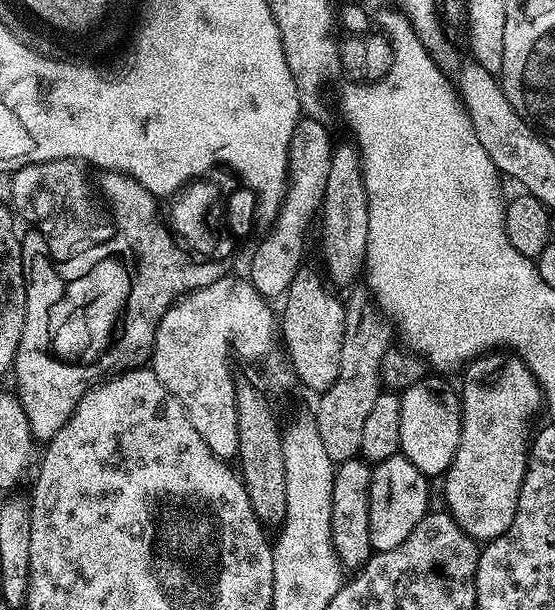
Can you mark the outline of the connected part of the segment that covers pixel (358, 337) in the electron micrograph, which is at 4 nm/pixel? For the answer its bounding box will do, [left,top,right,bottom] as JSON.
[315,293,395,463]

